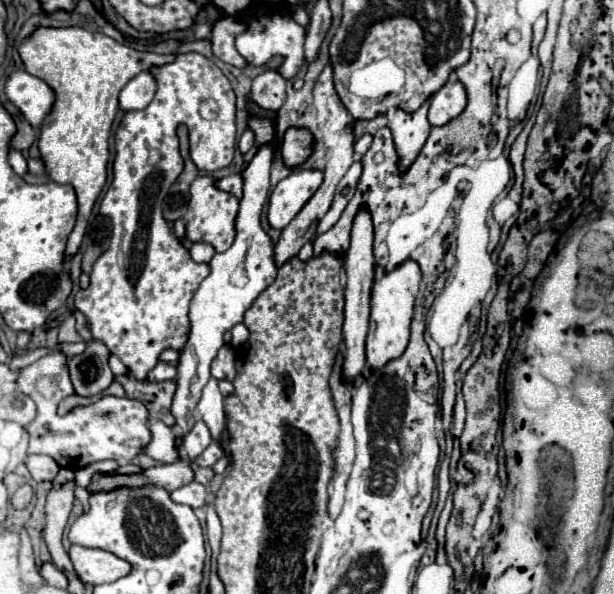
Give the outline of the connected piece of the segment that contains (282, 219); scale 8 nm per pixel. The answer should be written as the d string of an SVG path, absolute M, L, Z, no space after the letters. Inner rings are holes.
M298 169L284 177L272 191L268 203L268 221L274 229L284 229L306 201L322 185L322 171Z

